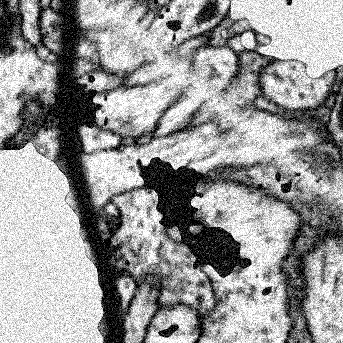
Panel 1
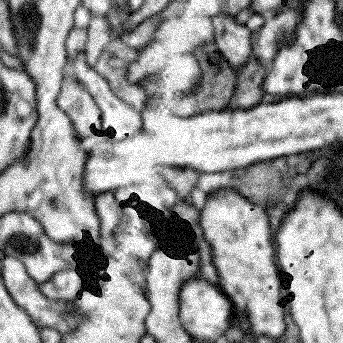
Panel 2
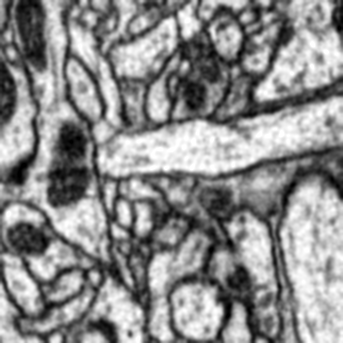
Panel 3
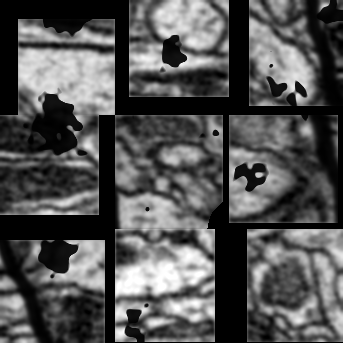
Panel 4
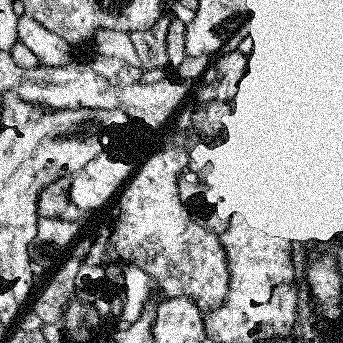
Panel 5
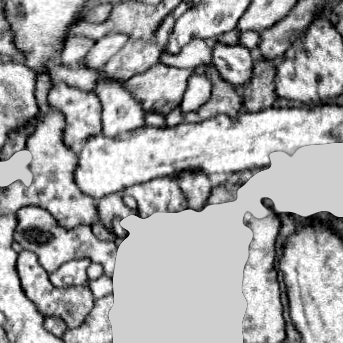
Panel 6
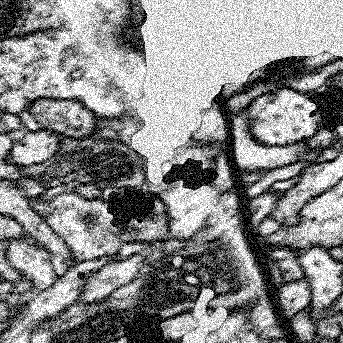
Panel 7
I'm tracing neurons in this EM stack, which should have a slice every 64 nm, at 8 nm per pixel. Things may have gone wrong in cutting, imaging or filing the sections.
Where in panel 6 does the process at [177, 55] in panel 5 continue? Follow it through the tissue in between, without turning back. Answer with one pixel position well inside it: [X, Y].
[162, 36]

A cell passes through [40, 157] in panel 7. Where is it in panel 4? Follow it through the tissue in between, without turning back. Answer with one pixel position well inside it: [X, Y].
[179, 155]

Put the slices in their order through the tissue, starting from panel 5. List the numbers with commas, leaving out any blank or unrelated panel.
5, 1, 6, 2, 3, 7, 4

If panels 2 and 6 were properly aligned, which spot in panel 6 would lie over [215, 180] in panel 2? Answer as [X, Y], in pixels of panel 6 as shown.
[225, 184]

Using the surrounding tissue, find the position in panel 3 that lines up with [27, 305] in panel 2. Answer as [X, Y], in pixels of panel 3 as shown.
[30, 305]

